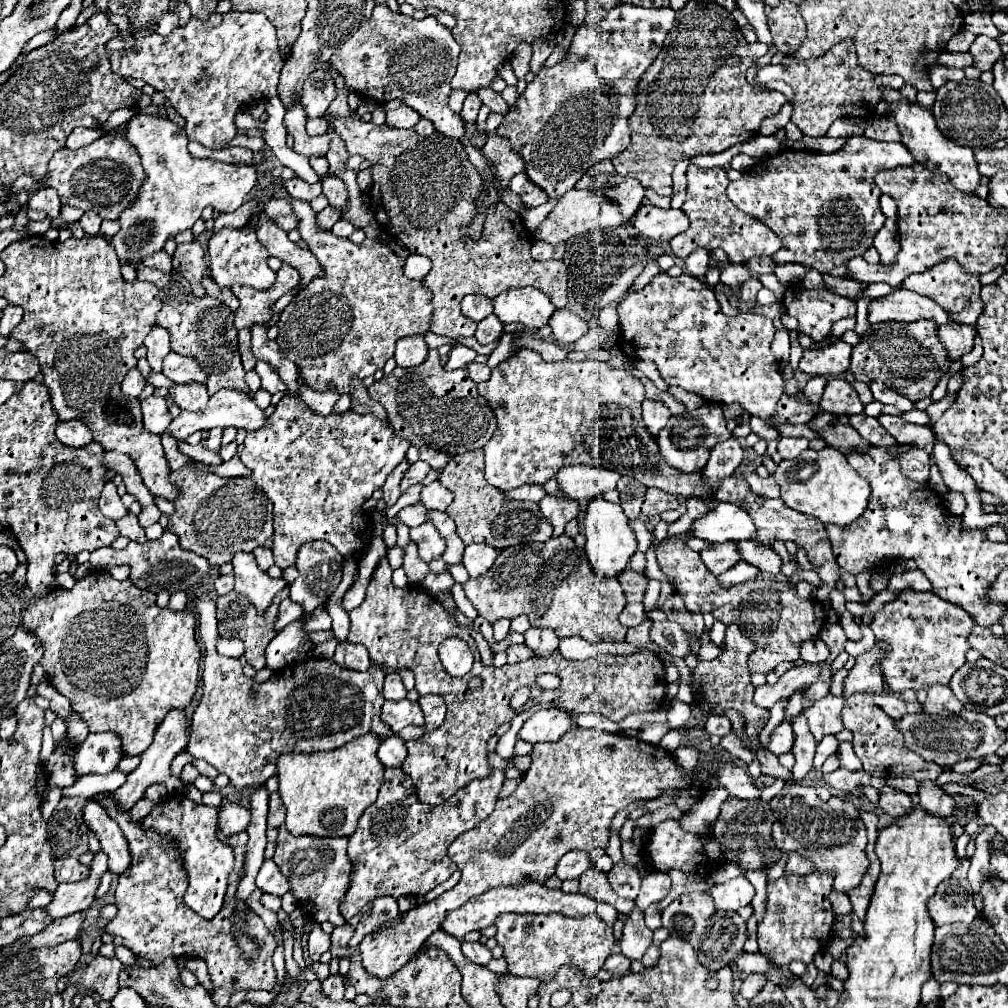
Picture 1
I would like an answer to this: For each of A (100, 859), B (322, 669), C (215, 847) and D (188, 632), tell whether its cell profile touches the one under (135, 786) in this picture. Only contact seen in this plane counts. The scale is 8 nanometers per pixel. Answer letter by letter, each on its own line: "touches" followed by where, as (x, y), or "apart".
A: apart
B: touches (187, 739)
C: touches (176, 792)
D: touches (158, 727)

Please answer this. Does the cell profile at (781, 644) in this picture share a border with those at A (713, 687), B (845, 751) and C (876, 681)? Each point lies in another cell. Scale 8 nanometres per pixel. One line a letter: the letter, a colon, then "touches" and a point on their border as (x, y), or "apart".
A: touches (750, 640)
B: apart
C: apart

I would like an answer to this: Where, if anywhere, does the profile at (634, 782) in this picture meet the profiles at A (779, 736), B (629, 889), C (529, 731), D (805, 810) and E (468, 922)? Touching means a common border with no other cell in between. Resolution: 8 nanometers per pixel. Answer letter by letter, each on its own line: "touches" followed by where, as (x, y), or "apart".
A: apart
B: apart
C: touches (558, 739)
D: apart
E: touches (489, 890)

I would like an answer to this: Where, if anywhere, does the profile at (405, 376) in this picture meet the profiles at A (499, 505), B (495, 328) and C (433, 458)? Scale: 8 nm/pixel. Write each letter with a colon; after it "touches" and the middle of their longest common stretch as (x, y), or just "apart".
A: touches (466, 451)
B: apart
C: touches (436, 449)

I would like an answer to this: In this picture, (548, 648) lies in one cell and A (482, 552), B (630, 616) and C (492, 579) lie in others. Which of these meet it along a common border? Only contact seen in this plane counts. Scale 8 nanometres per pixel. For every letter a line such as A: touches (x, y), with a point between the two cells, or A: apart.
A: apart
B: apart
C: touches (547, 629)

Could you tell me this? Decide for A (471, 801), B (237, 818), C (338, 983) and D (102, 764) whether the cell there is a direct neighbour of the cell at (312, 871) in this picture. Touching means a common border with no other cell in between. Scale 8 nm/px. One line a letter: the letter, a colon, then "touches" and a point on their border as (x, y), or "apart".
A: touches (349, 880)
B: apart
C: apart
D: apart

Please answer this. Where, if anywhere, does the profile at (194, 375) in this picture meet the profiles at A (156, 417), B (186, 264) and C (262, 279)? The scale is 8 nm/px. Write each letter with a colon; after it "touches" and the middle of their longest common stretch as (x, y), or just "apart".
A: apart
B: apart
C: apart

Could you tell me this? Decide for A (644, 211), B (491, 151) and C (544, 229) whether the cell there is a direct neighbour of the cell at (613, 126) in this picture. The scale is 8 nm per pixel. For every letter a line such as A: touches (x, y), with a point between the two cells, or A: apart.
A: apart
B: touches (511, 149)
C: touches (566, 192)

